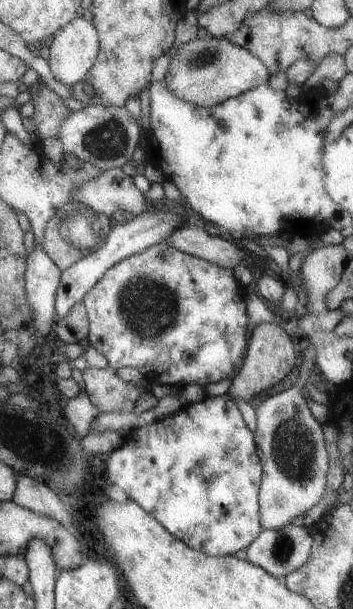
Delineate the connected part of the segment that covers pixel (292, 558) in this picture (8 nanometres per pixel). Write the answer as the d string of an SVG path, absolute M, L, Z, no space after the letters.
M289 524L279 529L262 530L260 537L248 545L246 559L251 563L256 563L278 579L283 579L309 559L312 543L311 530L305 526Z

